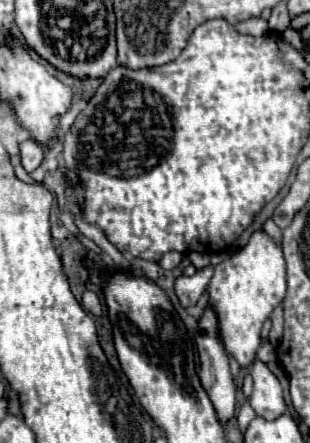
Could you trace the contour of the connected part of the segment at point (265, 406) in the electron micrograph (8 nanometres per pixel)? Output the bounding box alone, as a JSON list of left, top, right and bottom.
[249,359,285,419]

